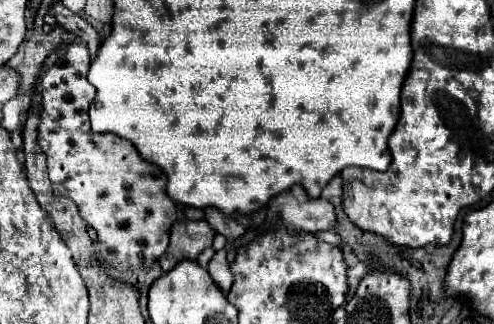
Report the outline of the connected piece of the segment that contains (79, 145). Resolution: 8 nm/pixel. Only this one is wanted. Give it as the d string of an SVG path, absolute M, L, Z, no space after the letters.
M83 40L71 42L65 46L65 52L57 58L57 62L51 68L47 68L39 78L41 122L37 130L37 140L47 156L49 180L53 184L55 196L71 198L79 206L79 212L85 218L85 222L93 226L93 230L97 232L99 254L107 264L111 264L119 272L151 268L169 246L169 228L177 220L177 208L165 192L167 176L157 166L143 162L143 158L139 158L139 152L129 140L119 138L117 134L95 134L91 130L87 110L91 100L95 98L95 88L87 80L89 64L91 60L87 44Z

